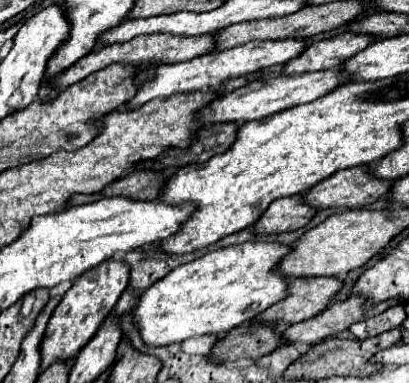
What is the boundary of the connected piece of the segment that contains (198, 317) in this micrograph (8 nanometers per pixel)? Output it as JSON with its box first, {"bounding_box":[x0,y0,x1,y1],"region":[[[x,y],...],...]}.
{"bounding_box":[131,242,289,346],"region":[[[245,242],[209,252],[195,262],[173,268],[165,278],[141,292],[131,312],[141,340],[151,346],[169,346],[203,334],[225,334],[241,322],[253,320],[269,306],[285,298],[287,282],[275,274],[275,264],[289,252],[289,246],[273,242]]]}

